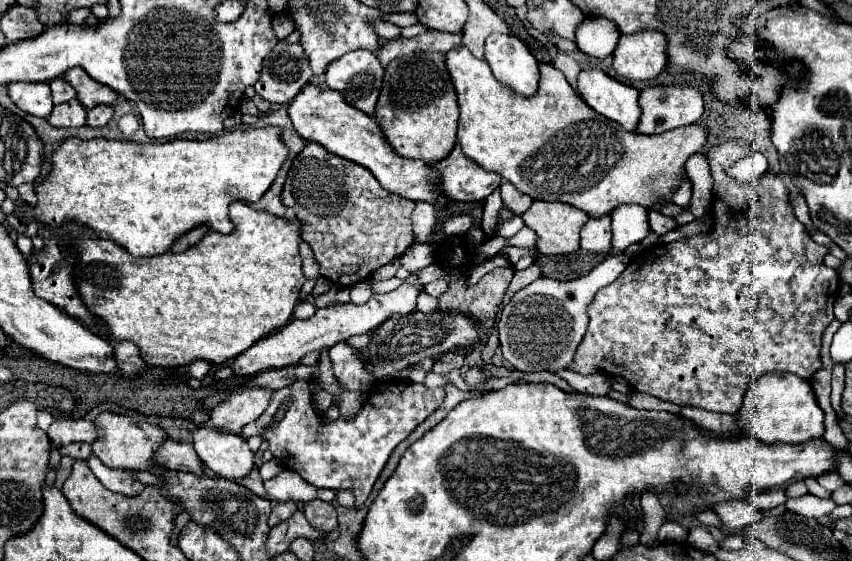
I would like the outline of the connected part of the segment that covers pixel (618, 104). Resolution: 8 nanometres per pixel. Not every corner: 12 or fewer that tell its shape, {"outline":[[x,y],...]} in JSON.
{"outline":[[606,74],[606,98],[584,98],[598,114],[636,130],[638,90]]}

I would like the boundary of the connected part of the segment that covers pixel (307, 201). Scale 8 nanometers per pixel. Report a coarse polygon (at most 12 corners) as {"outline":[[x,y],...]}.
{"outline":[[308,142],[282,190],[320,274],[366,280],[414,202]]}

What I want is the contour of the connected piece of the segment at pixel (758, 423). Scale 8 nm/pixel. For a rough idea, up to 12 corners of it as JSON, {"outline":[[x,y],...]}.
{"outline":[[760,376],[738,428],[764,444],[824,436],[808,380]]}

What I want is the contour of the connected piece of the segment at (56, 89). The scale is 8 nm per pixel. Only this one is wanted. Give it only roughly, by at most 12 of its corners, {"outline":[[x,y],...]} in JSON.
{"outline":[[64,78],[50,82],[54,104],[76,98],[74,86]]}

